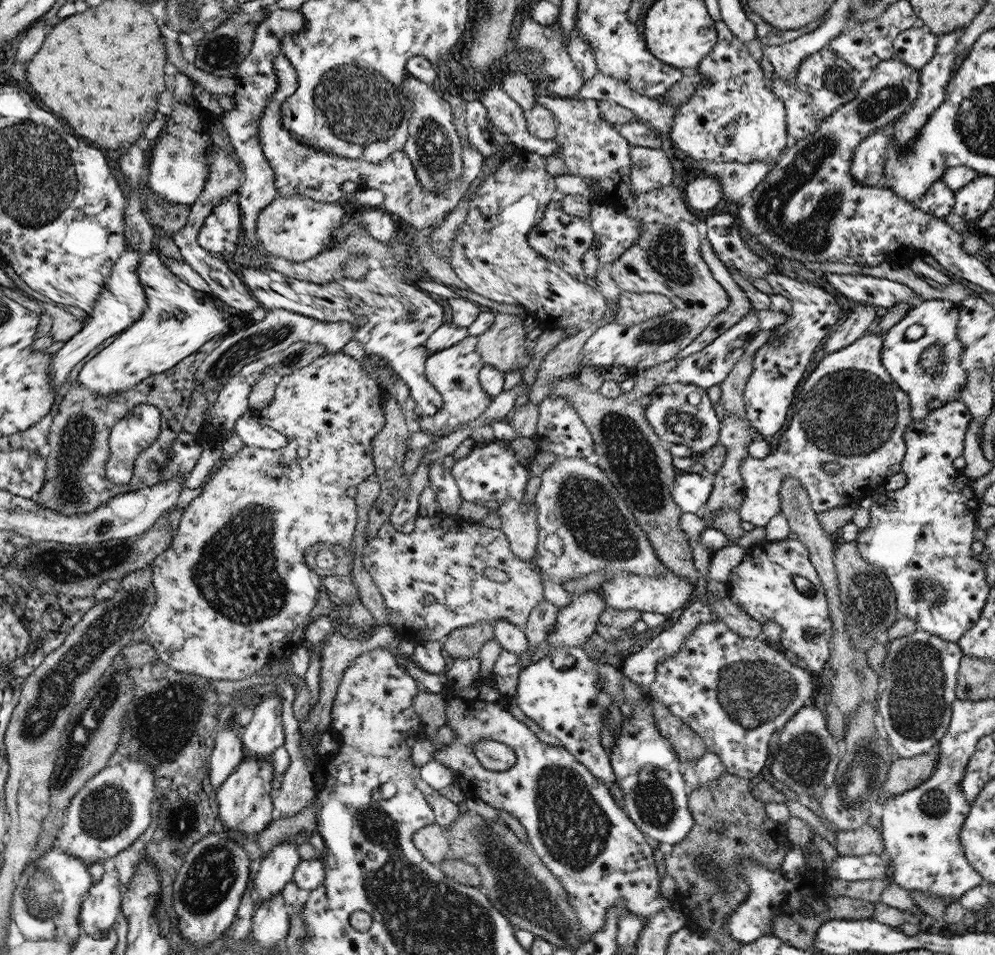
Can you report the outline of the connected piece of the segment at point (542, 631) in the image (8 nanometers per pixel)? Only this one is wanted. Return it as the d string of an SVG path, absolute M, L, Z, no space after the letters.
M545 600L534 607L534 610L530 611L528 620L523 631L528 640L528 646L530 648L539 648L542 642L546 641L546 638L552 628L558 616L558 608L552 602Z

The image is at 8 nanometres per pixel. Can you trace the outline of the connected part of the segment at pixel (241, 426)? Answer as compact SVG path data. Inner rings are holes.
M246 412L236 420L234 430L243 440L246 450L269 451L278 450L286 446L287 440L276 429L260 424L254 413Z

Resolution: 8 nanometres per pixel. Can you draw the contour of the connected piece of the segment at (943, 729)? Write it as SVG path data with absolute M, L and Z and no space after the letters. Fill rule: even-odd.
M922 630L902 636L896 642L887 644L886 648L881 672L886 690L877 702L877 712L884 719L888 742L898 751L900 758L929 753L946 735L952 719L962 649L957 642Z

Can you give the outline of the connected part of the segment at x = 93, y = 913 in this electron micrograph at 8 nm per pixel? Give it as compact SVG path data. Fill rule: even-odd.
M109 864L100 882L90 887L81 907L80 925L82 932L95 934L112 928L121 912L121 877L116 868Z

